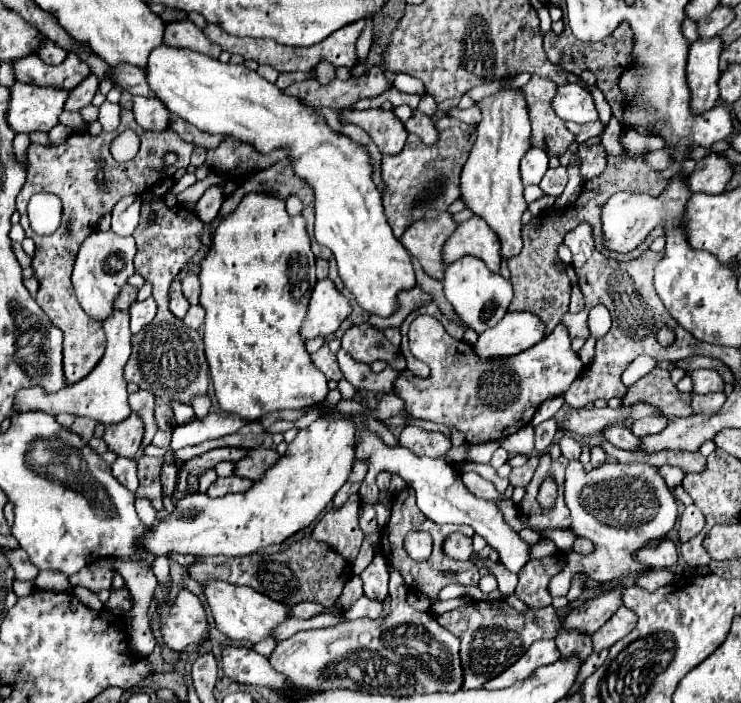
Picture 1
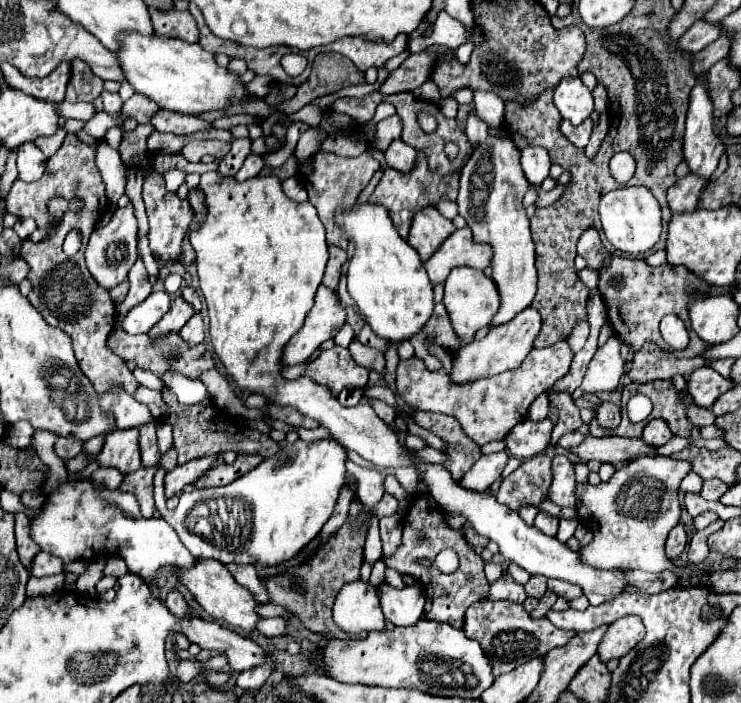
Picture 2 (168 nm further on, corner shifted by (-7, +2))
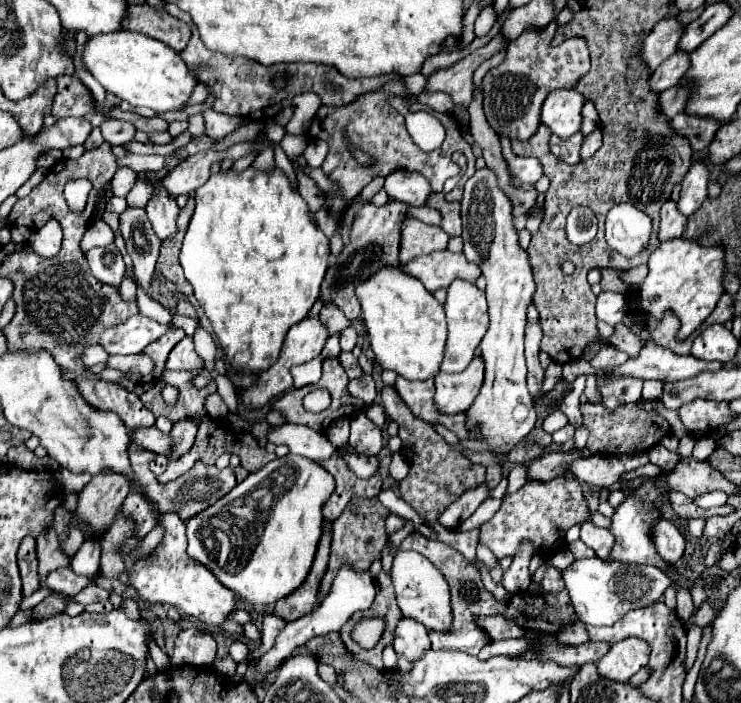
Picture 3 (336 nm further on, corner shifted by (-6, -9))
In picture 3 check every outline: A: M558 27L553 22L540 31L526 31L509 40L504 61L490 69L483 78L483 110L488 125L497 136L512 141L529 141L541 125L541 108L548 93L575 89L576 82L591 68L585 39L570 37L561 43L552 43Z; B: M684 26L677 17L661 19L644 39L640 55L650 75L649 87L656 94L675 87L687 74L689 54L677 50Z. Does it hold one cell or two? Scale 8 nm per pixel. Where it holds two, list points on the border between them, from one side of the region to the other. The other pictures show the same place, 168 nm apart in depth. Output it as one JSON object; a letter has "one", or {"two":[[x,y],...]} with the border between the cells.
{"A":"one","B":{"two":[[676,49],[663,61],[649,74]]}}

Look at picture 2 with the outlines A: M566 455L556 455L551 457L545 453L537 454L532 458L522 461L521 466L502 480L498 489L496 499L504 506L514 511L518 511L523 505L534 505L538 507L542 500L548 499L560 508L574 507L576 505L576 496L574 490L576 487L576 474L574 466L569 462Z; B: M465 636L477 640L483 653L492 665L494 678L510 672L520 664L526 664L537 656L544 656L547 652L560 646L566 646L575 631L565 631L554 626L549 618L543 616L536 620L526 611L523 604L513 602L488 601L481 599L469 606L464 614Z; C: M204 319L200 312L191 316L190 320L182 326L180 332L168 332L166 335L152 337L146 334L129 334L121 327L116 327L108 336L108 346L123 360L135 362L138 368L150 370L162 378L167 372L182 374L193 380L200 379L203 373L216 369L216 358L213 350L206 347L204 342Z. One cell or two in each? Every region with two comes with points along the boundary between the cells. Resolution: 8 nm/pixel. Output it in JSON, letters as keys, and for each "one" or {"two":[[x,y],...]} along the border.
{"A":{"two":[[552,459],[551,482],[547,489],[548,498]]},"B":"one","C":{"two":[[180,332],[180,336],[190,346],[202,343]]}}

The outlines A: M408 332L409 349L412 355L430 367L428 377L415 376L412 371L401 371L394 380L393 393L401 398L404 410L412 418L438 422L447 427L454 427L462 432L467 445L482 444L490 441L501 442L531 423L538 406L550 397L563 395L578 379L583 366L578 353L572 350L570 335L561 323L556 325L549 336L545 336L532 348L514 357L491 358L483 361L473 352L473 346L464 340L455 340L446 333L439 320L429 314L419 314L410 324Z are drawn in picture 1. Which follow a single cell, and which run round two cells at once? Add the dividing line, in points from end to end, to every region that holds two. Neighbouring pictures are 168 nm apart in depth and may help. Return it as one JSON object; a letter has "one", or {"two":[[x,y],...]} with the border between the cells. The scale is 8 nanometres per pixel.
{"A":"one"}

